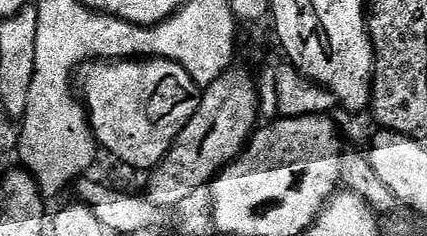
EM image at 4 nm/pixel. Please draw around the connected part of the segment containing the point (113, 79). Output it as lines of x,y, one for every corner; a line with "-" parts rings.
159,58
89,62
83,65
78,88
82,93
82,103
88,113
88,122
92,126
92,134
96,138
97,145
103,151
105,148
110,155
117,156
122,163
145,170
151,170
164,161
164,155
168,153
180,131
188,125
190,118
194,118
202,95
201,85
196,84
194,78
190,78
190,74
182,65
175,64
173,60

